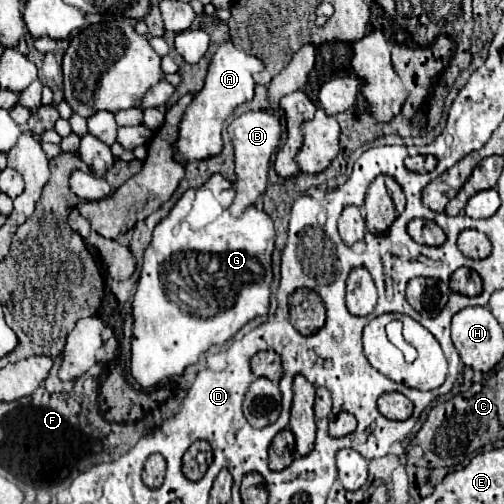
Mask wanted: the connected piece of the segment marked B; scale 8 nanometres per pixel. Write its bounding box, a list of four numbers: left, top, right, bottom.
[228,112,280,216]

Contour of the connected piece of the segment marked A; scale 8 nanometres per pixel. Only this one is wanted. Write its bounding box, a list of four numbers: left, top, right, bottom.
[174,42,264,164]

